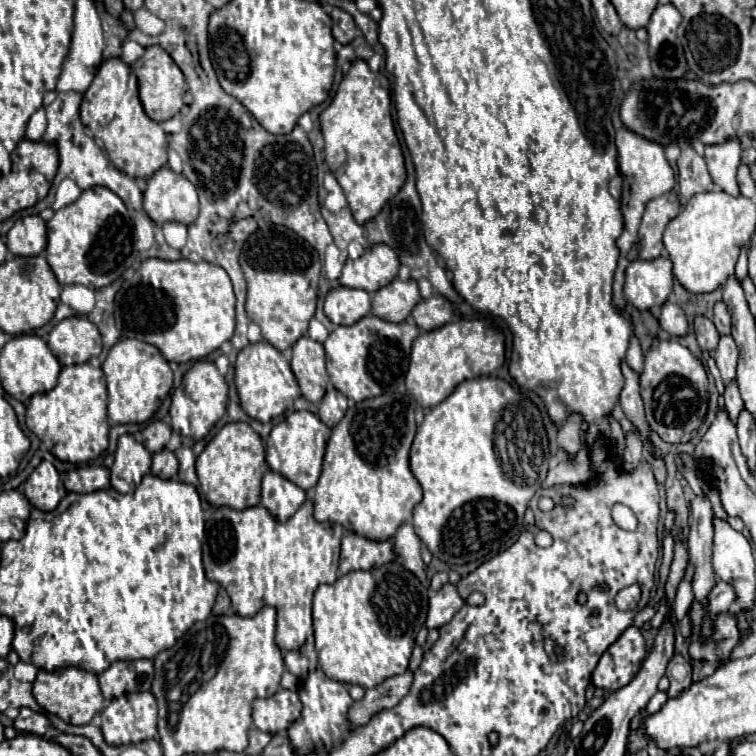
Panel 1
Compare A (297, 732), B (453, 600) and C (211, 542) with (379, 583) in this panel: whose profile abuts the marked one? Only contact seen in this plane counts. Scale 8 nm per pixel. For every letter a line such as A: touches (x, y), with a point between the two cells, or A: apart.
A: touches (331, 677)
B: touches (428, 609)
C: touches (312, 600)

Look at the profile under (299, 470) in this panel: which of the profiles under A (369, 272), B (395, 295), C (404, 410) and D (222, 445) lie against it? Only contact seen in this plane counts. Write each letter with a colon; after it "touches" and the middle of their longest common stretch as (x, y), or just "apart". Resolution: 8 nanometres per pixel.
A: apart
B: apart
C: touches (322, 459)
D: touches (265, 456)

